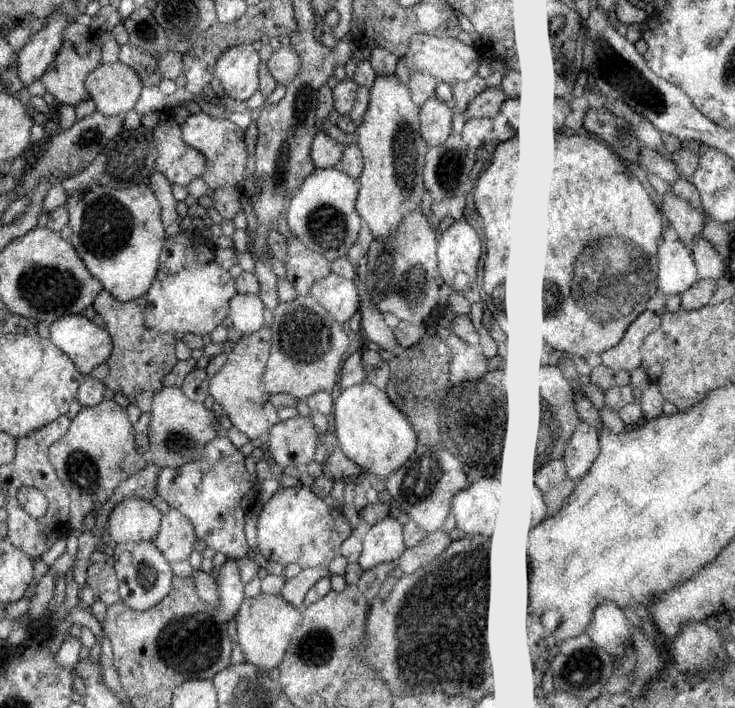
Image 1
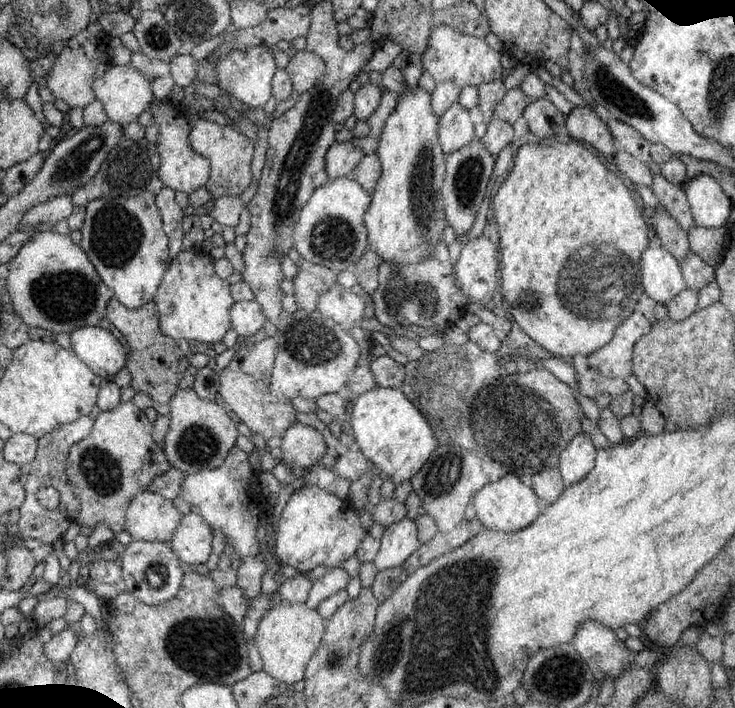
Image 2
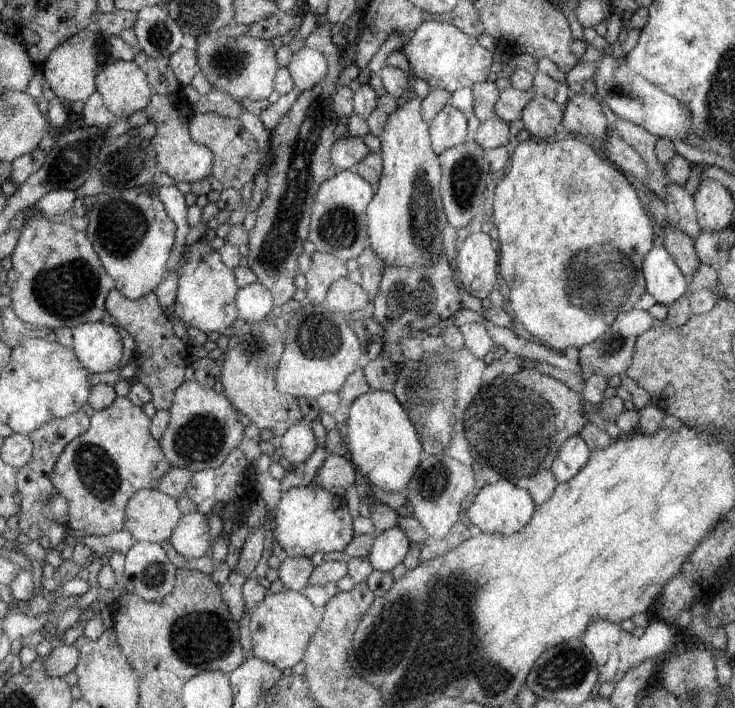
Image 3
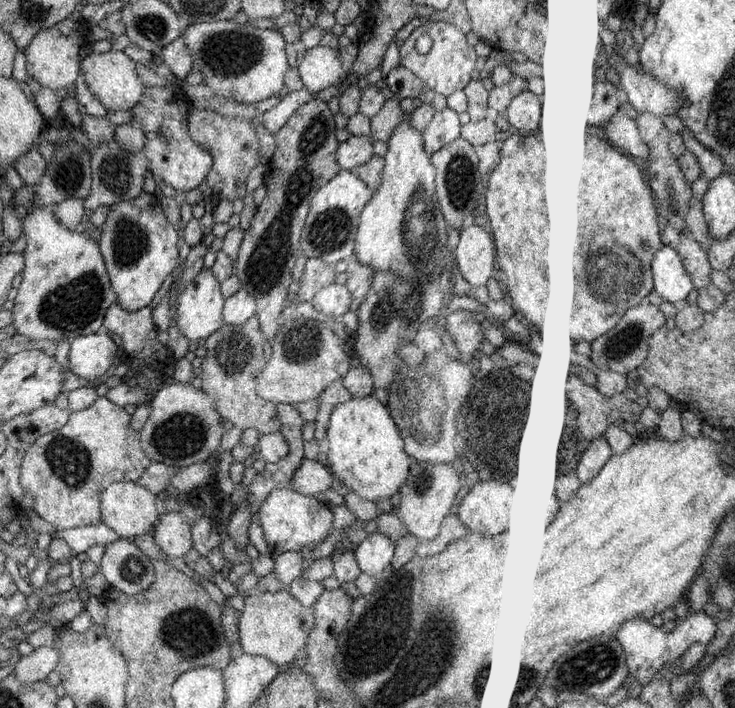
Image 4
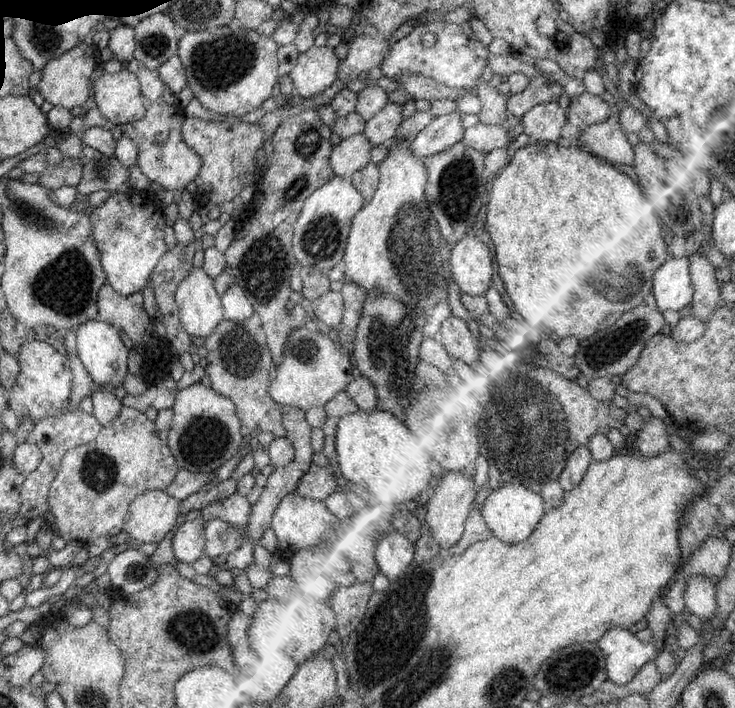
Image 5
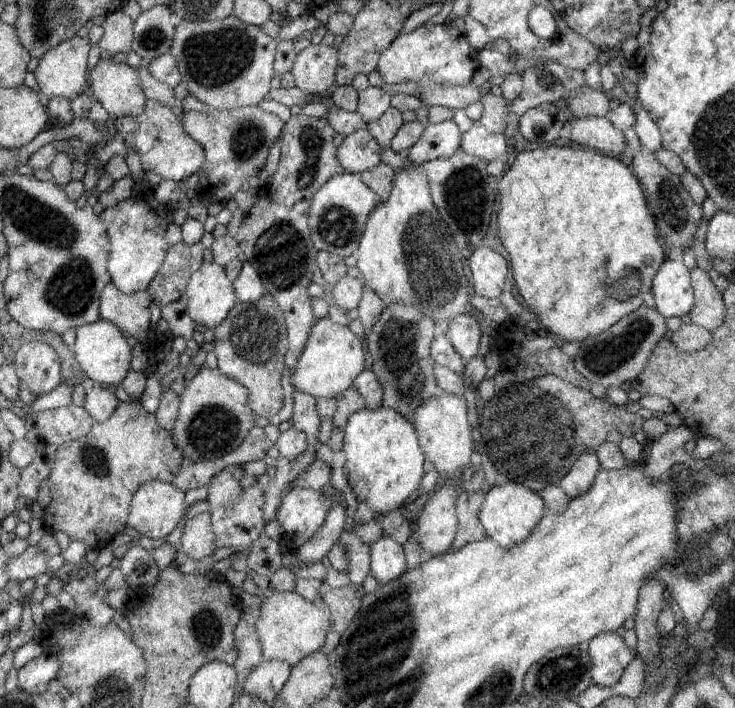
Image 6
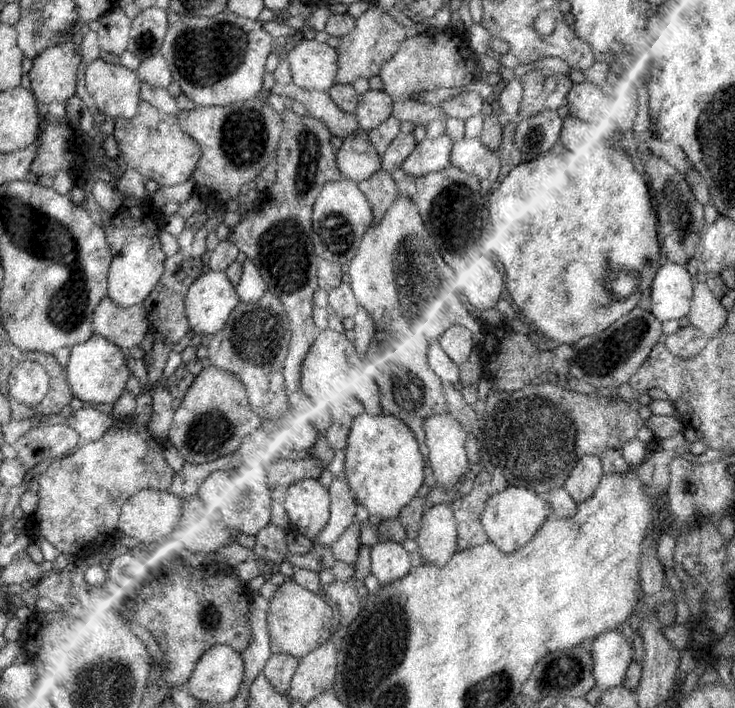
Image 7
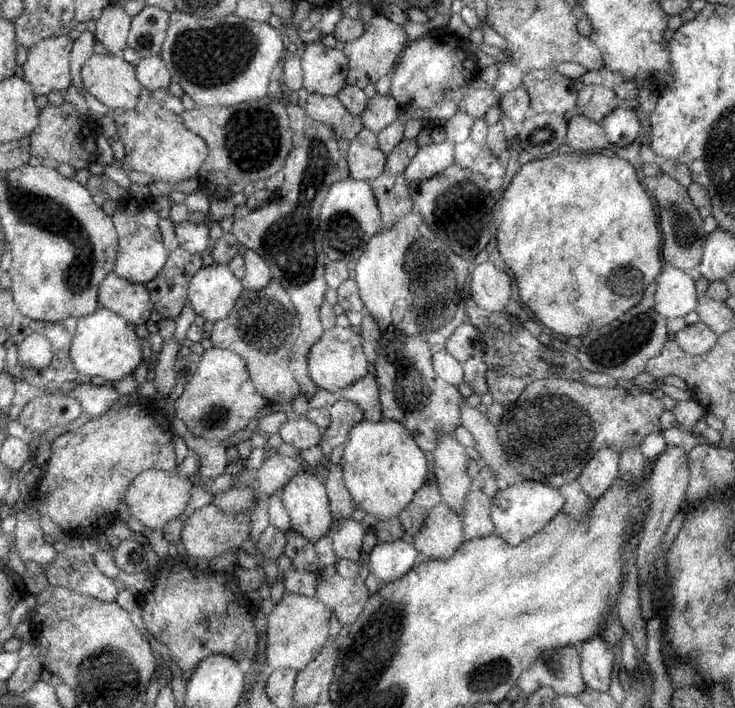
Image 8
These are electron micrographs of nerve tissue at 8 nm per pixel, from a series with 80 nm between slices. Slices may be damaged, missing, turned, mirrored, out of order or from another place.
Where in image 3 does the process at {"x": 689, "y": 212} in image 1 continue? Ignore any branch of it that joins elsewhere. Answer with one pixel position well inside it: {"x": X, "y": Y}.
{"x": 683, "y": 249}

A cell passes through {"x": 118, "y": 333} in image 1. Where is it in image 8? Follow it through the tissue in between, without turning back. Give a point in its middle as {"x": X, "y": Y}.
{"x": 132, "y": 301}

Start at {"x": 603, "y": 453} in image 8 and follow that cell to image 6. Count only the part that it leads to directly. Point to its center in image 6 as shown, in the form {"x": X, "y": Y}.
{"x": 576, "y": 483}

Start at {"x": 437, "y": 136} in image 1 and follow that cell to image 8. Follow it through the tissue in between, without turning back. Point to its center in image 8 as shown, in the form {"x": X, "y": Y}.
{"x": 431, "y": 160}

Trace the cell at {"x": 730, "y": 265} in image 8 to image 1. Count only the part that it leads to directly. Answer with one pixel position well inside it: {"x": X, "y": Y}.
{"x": 717, "y": 178}

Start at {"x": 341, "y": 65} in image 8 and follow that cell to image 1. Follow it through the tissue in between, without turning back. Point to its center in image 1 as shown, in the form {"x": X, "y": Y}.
{"x": 285, "y": 64}

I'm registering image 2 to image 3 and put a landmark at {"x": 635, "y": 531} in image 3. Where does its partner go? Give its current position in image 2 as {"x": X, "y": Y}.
{"x": 639, "y": 543}

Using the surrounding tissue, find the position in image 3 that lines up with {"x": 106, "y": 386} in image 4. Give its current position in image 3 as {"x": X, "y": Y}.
{"x": 122, "y": 384}

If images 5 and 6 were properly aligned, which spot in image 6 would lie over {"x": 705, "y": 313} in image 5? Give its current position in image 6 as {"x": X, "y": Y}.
{"x": 704, "y": 313}

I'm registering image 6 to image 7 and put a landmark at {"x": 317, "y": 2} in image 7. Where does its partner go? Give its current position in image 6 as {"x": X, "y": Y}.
{"x": 321, "y": 5}

